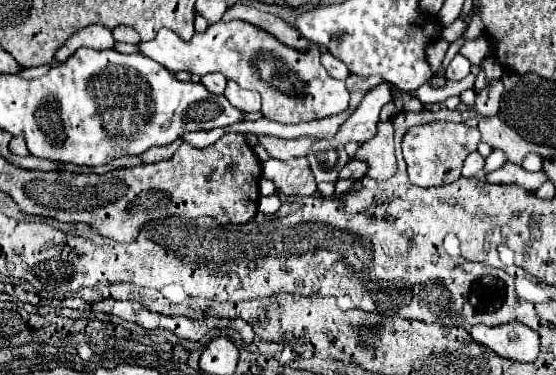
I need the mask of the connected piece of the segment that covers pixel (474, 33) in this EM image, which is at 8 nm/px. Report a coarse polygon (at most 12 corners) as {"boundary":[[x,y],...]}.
{"boundary":[[473,17],[463,37],[477,39],[485,33],[479,17]]}

